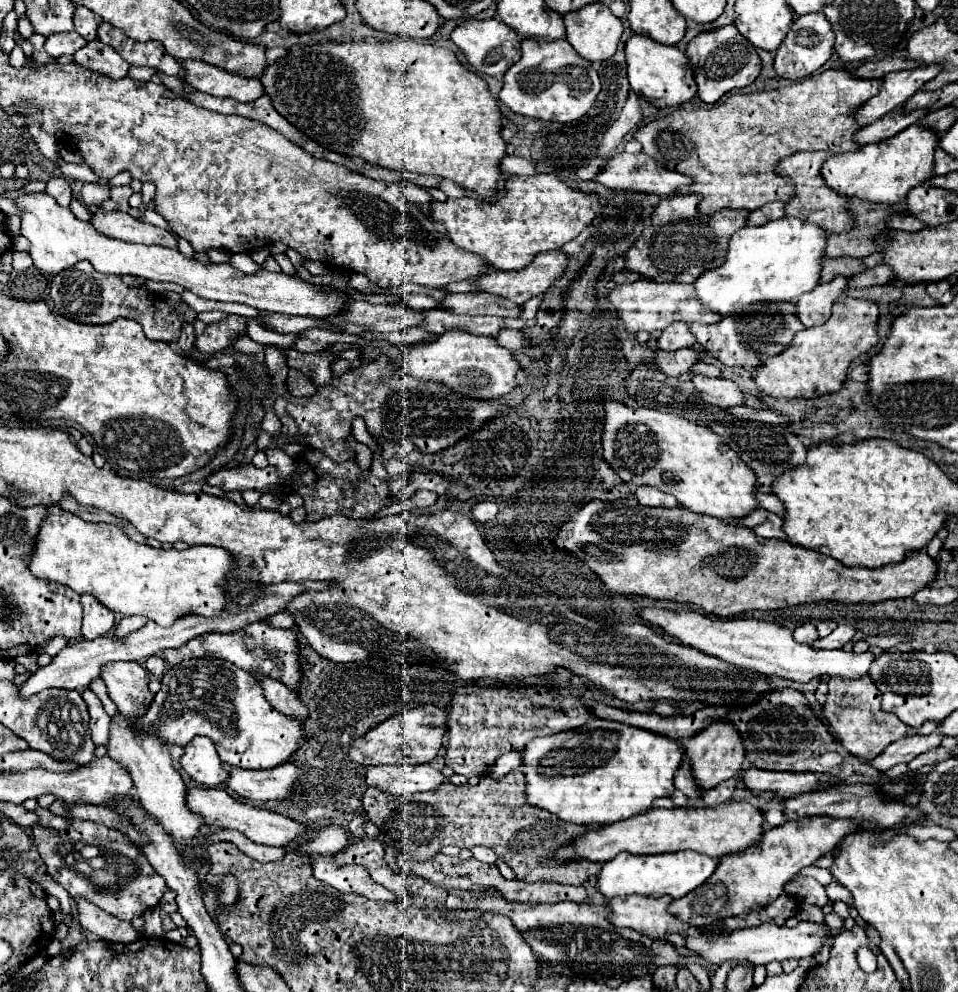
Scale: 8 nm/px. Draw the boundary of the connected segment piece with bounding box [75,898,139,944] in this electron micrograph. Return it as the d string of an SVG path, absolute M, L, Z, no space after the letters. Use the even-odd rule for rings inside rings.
M77 900L77 912L79 912L79 924L97 934L101 940L111 940L111 942L135 942L139 938L137 930L131 926L131 922L121 922L115 916L107 914L105 910L97 908L95 904L87 902L87 900Z

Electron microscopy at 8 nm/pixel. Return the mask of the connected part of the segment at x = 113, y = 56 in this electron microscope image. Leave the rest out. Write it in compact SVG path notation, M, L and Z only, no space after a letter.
M93 40L85 48L75 52L75 64L113 80L125 78L129 70L129 64L125 64L125 60L121 60L121 56L101 40Z

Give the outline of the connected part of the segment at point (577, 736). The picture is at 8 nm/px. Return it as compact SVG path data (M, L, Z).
M593 718L589 724L581 728L573 728L567 732L557 732L545 738L531 740L521 752L523 774L527 782L527 804L549 810L563 822L595 826L595 824L613 824L625 820L629 816L647 812L655 798L671 796L673 774L677 772L683 758L681 742L671 740L667 736L659 736L641 728L633 728L627 724L599 720Z

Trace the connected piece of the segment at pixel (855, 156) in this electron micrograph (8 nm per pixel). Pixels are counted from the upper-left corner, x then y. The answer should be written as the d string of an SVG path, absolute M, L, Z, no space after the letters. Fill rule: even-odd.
M913 124L889 140L869 144L857 152L833 154L825 160L821 174L829 188L845 196L899 206L905 204L911 188L933 178L933 154L937 144L939 134L933 128Z

